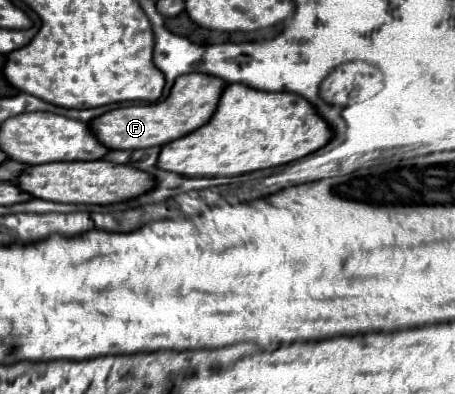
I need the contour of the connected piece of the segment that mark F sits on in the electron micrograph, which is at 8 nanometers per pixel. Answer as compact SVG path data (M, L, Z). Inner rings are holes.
M183 75L175 81L167 99L153 105L131 105L107 111L101 117L95 117L89 127L95 133L97 141L107 149L129 151L165 145L207 123L211 111L215 111L215 103L219 101L219 91L223 91L223 87L225 83L211 79L211 75Z

